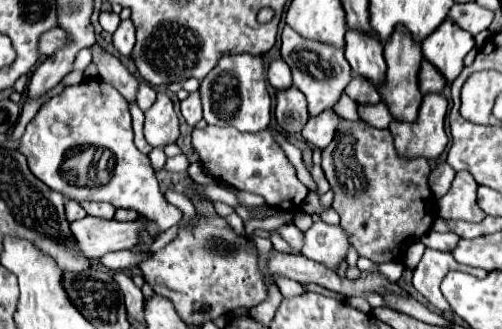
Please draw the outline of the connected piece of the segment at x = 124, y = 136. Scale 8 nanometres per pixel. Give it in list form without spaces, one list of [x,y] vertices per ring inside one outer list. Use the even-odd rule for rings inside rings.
[[[87,78],[81,84],[67,86],[59,96],[51,98],[41,106],[35,118],[27,124],[27,130],[21,138],[19,152],[25,154],[31,172],[47,184],[51,190],[61,192],[69,200],[95,200],[95,202],[109,202],[115,208],[133,208],[139,214],[147,216],[149,220],[157,222],[159,233],[156,238],[171,226],[177,226],[183,212],[169,204],[163,194],[159,192],[155,170],[145,154],[137,150],[133,144],[133,128],[131,128],[131,114],[127,100],[111,88],[111,84],[101,82],[99,78]],[[77,146],[95,146],[111,150],[113,154],[113,174],[107,184],[101,186],[75,186],[61,178],[61,164],[65,152]]]

